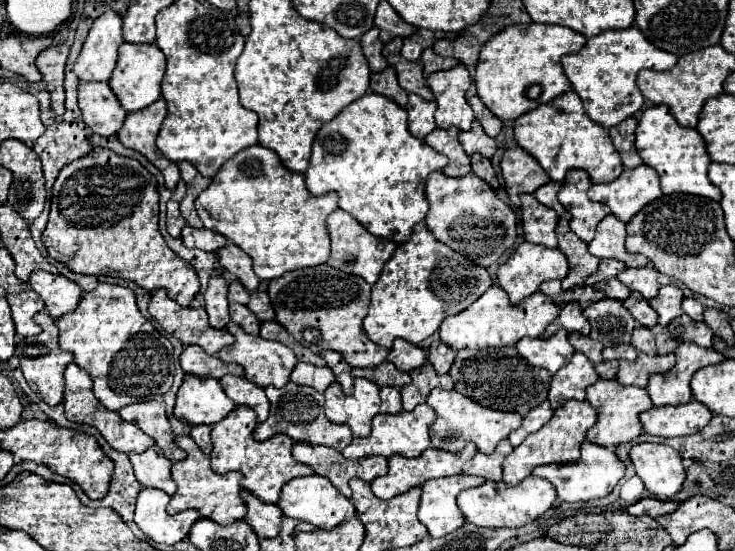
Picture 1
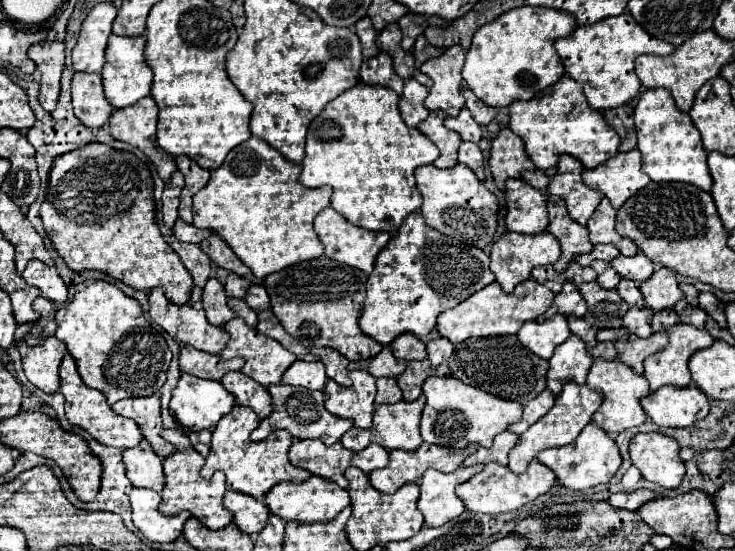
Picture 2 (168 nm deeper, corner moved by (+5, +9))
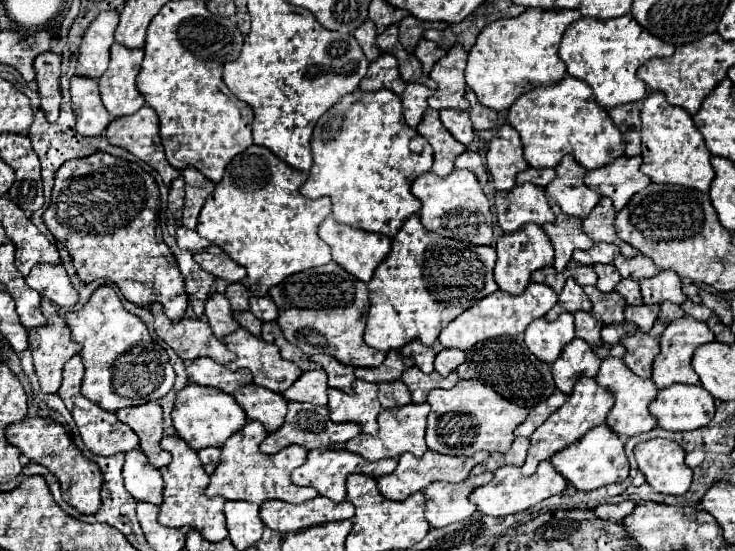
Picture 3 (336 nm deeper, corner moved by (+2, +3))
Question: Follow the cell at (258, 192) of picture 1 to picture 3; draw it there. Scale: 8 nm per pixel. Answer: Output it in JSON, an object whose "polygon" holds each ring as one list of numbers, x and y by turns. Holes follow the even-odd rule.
{"polygon":[[253,144,229,162,223,180,215,186,213,194,201,208,197,224,199,236,219,246,225,254,229,254,229,258,233,258,239,266,247,270,249,290,253,296,267,296,269,288,277,286,283,278,315,266,323,266,331,260,329,246,317,236,319,224,331,214,331,200,303,198,299,188,303,186,305,180,307,180,305,172,295,170,289,164,281,162,269,148]]}

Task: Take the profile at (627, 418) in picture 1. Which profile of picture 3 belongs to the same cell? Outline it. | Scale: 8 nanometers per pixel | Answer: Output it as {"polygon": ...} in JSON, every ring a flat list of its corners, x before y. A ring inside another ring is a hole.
{"polygon":[[605,358,601,368,599,368,599,374,595,376,597,384,607,388,613,396,615,396,615,406,611,408,609,416,607,416,607,424,613,432,617,432,619,436,623,438,631,438,635,434,641,434,641,432,649,432,657,426,657,420,655,416,651,416,649,412,649,402,657,396,659,388,655,386,653,380,645,380,645,378,639,378,637,374,633,374,621,358]]}

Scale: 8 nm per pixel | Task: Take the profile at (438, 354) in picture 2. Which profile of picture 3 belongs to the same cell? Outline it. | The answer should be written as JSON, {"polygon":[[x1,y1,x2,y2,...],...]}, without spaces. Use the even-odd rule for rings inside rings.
{"polygon":[[441,350,435,358,435,370,443,376,457,370,457,366,465,360,465,352,461,350]]}

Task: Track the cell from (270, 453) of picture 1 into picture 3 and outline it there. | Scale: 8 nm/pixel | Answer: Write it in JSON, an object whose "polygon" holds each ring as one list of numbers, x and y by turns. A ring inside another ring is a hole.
{"polygon":[[247,422,245,430,241,434,233,434,229,442,221,448,221,462,211,476,211,484,207,488,209,496,223,496,225,500,245,500,253,504,263,504,267,500,283,500,291,504,301,504,317,496,317,490,313,488,299,488,293,486,291,482,291,472,299,466,301,462,307,460,307,450,303,446,287,446,279,454,267,456,259,452,259,444,267,438,265,426,259,422]]}

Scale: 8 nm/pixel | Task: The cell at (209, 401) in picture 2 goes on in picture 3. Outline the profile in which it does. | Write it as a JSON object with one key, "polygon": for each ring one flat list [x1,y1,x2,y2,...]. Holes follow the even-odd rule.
{"polygon":[[189,382,181,392,177,392,175,408,171,416,173,416,173,426,177,434,193,450,201,450,209,446,221,448,231,434,239,432,247,424,245,412,237,406,237,402,229,394,209,386,195,386,193,382]]}

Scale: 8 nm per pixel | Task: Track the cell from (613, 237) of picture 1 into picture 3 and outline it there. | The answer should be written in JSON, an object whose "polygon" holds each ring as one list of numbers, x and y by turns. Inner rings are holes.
{"polygon":[[603,196,601,202,591,210,589,218,583,220,583,230,593,242,615,242,617,234,615,234,613,218,615,218,615,208,611,200]]}

